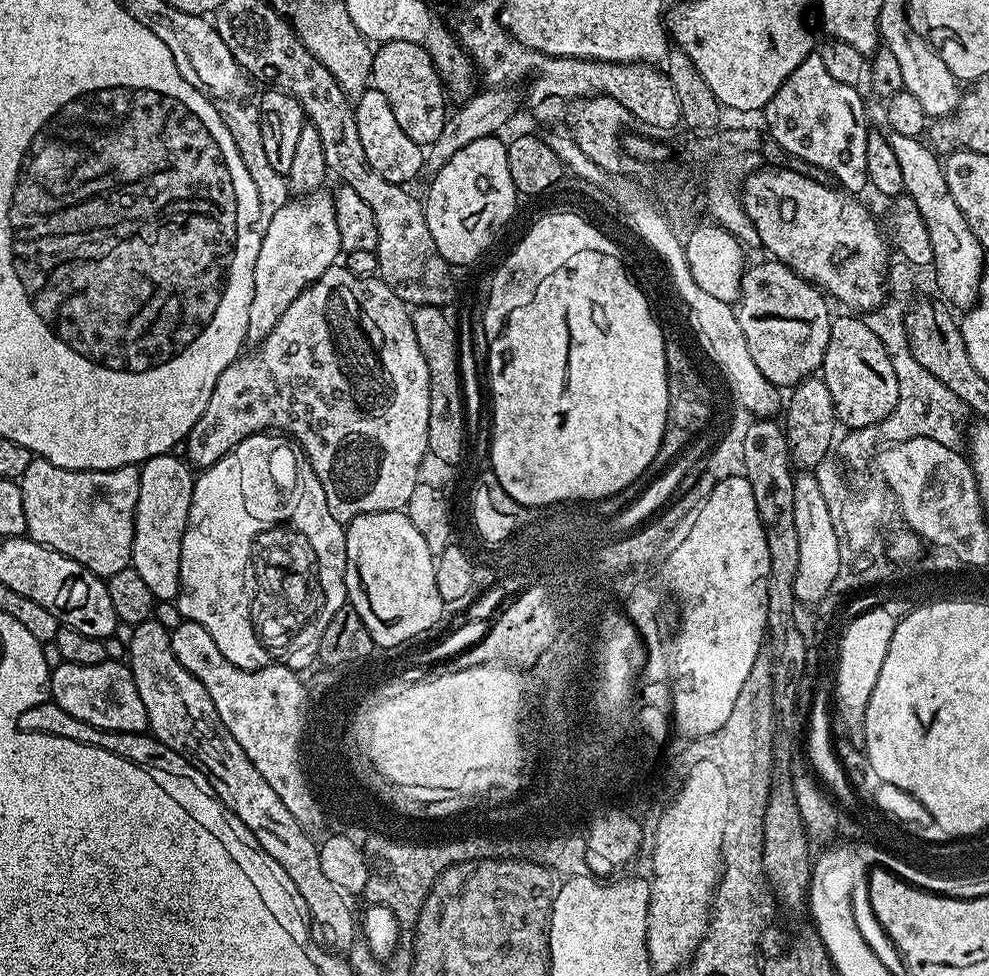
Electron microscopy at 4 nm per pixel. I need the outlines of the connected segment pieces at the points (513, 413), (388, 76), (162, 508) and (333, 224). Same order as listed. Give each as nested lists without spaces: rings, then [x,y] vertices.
[[[584,252],[584,256],[572,256],[572,260],[568,260],[568,264],[564,264],[564,268],[560,268],[560,272],[556,272],[556,276],[552,276],[552,280],[548,280],[548,284],[544,284],[544,288],[540,288],[540,292],[536,292],[536,300],[532,300],[532,304],[528,304],[528,308],[520,308],[520,312],[516,312],[516,316],[512,316],[512,324],[508,324],[508,332],[504,332],[504,336],[500,336],[500,340],[496,340],[496,348],[486,348],[486,358],[488,358],[488,382],[486,378],[486,384],[487,387],[488,384],[492,387],[492,460],[490,460],[490,466],[497,474],[502,490],[506,490],[506,494],[510,494],[510,498],[524,504],[525,507],[563,505],[564,500],[607,501],[614,494],[618,494],[618,490],[628,488],[630,482],[634,482],[634,478],[638,478],[638,474],[642,474],[642,470],[646,470],[646,466],[650,466],[654,454],[658,454],[658,446],[662,442],[662,434],[668,417],[668,379],[666,378],[664,330],[660,327],[657,314],[648,305],[646,292],[630,275],[629,269],[627,267],[624,269],[625,266],[623,259],[608,260],[608,256],[592,256],[592,252]]]
[[[387,41],[379,45],[372,54],[370,84],[382,94],[386,94],[386,102],[390,102],[390,110],[394,110],[398,126],[402,126],[404,133],[414,138],[416,144],[430,145],[436,141],[438,134],[442,134],[446,119],[446,89],[430,54],[422,45],[406,41]]]
[[[176,454],[155,456],[139,465],[140,485],[138,486],[138,506],[134,522],[134,542],[132,543],[131,567],[146,582],[147,589],[157,601],[175,601],[180,592],[180,559],[182,558],[182,538],[188,525],[190,498],[194,483],[194,472],[187,459],[176,457]]]
[[[328,190],[311,192],[287,200],[284,206],[265,223],[260,238],[258,262],[254,262],[254,298],[250,298],[249,345],[261,344],[278,326],[278,318],[286,314],[290,302],[302,294],[327,268],[341,259],[333,193]]]

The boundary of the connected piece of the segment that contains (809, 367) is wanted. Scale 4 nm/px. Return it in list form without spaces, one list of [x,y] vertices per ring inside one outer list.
[[[768,258],[765,261],[765,264],[756,264],[753,268],[751,265],[740,280],[739,324],[742,334],[746,334],[746,346],[750,346],[754,366],[758,366],[758,370],[762,370],[764,377],[777,389],[788,390],[821,371],[826,346],[830,342],[833,317],[828,316],[829,301],[825,293],[816,285],[808,283],[778,260]]]

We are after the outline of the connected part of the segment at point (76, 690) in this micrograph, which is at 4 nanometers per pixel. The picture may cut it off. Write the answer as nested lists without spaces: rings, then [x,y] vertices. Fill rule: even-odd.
[[[109,658],[98,666],[59,664],[52,669],[51,703],[62,706],[66,714],[74,714],[74,718],[90,722],[90,726],[95,728],[143,733],[148,728],[146,706],[142,706],[138,686],[134,686],[132,669],[127,663],[115,664],[114,660]]]

